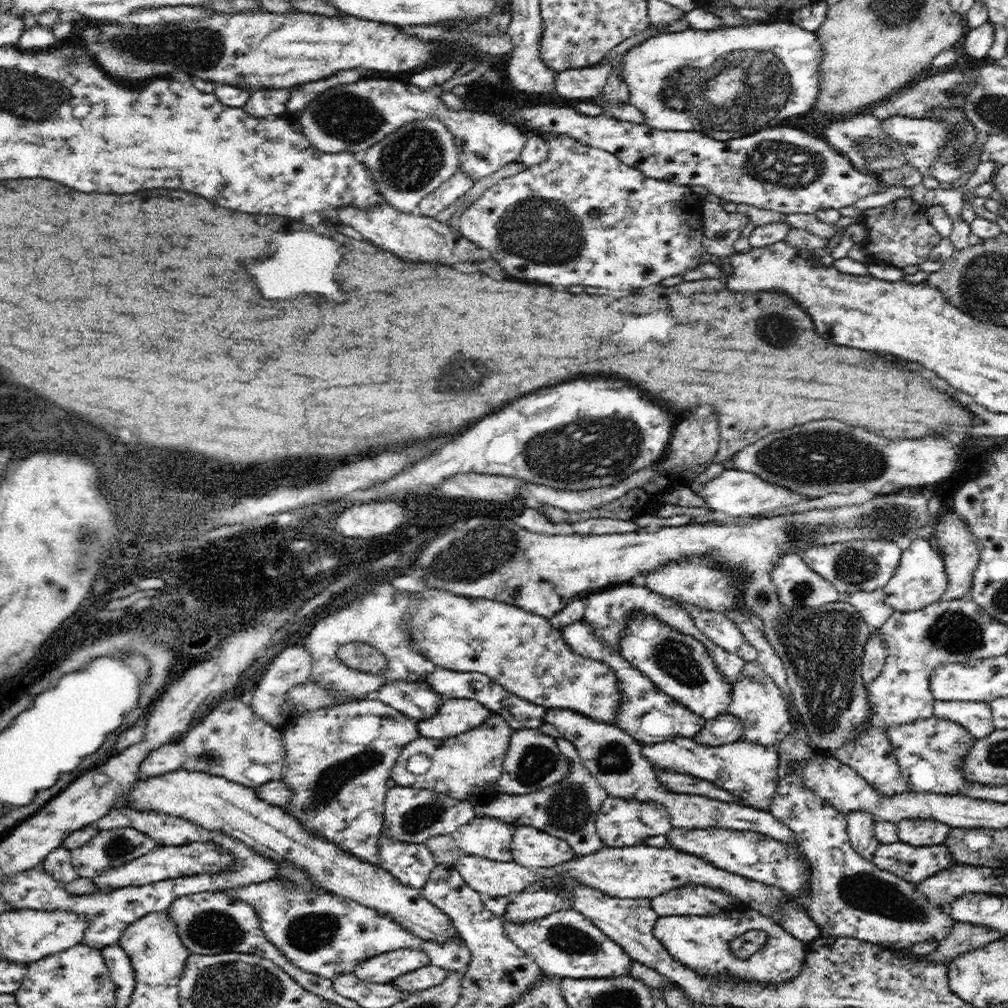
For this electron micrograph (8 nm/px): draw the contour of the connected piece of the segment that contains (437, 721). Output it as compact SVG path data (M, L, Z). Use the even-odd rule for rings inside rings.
M443 698L440 710L431 720L418 721L420 736L443 739L480 726L494 713L477 700Z

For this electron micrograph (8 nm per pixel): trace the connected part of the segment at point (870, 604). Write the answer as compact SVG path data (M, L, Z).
M883 589L872 590L872 592L866 592L865 590L848 592L841 599L848 601L858 610L871 633L880 630L884 622L890 618L890 615L896 612L886 603Z

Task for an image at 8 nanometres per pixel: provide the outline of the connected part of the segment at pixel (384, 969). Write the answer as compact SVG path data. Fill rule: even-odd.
M398 949L368 958L355 967L353 974L366 982L384 984L429 965L431 962L420 949Z

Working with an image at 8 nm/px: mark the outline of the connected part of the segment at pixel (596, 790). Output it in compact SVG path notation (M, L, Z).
M560 736L555 739L559 749L570 759L572 769L568 778L558 782L558 784L552 784L540 792L528 793L524 796L500 792L488 804L475 806L476 817L494 817L496 820L508 823L513 828L534 826L538 830L547 831L548 834L568 842L574 849L576 856L590 856L598 853L605 846L597 833L595 822L598 811L609 794L603 786L600 786L592 773L581 764L576 747L568 739Z

